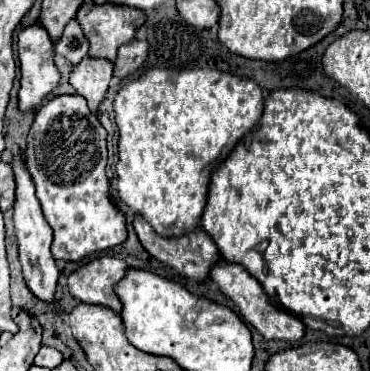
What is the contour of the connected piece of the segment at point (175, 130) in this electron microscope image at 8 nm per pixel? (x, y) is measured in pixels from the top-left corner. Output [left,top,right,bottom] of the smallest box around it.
[113,68,265,238]

